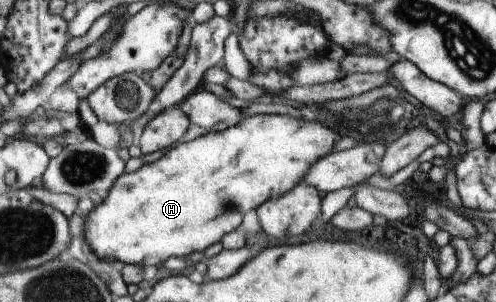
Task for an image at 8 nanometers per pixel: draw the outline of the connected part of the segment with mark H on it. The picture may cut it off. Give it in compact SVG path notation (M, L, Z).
M280 114L252 115L243 118L221 131L211 131L210 133L200 135L188 142L177 144L174 148L169 149L166 154L150 162L150 164L141 165L135 172L122 173L114 180L114 184L112 184L102 202L86 214L82 238L84 238L86 246L92 250L92 254L94 254L96 258L110 261L118 267L126 264L136 264L136 266L140 265L142 267L158 267L166 258L170 258L170 256L180 256L180 258L182 258L182 256L188 256L188 254L192 254L192 252L202 252L207 246L220 242L221 238L226 233L234 231L239 226L242 216L244 216L248 210L254 210L258 204L261 205L271 198L282 196L284 192L290 190L290 188L294 188L299 182L302 182L304 174L308 172L308 168L310 168L318 158L330 154L333 144L338 140L340 140L338 131L328 128L328 126L316 120L294 118Z

